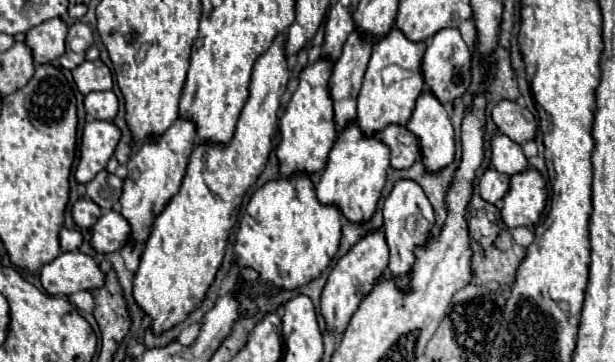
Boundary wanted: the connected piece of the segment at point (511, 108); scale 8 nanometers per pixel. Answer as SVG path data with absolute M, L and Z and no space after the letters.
M500 101L492 109L492 119L498 125L498 129L516 143L526 143L536 135L534 115L514 101Z

